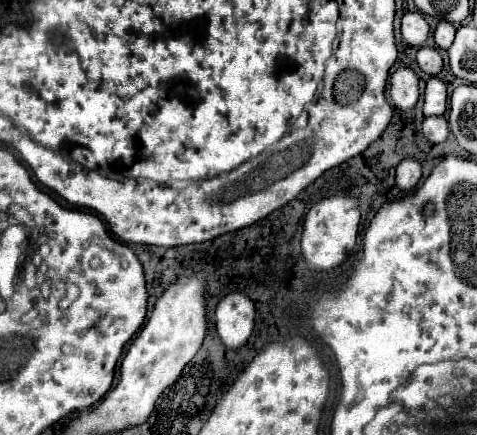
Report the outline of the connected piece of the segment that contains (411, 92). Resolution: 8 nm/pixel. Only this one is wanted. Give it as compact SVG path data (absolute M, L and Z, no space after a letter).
M398 68L390 78L390 98L396 108L412 110L420 98L418 76L410 68Z

